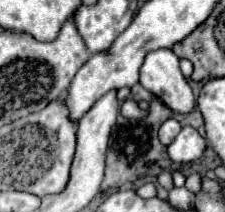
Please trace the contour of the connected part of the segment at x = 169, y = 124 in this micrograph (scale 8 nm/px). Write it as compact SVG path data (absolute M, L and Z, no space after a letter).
M169 118L167 122L161 124L161 130L159 130L159 142L161 142L163 146L169 146L169 144L175 140L175 136L179 134L179 130L181 130L181 124L179 124L175 118Z

